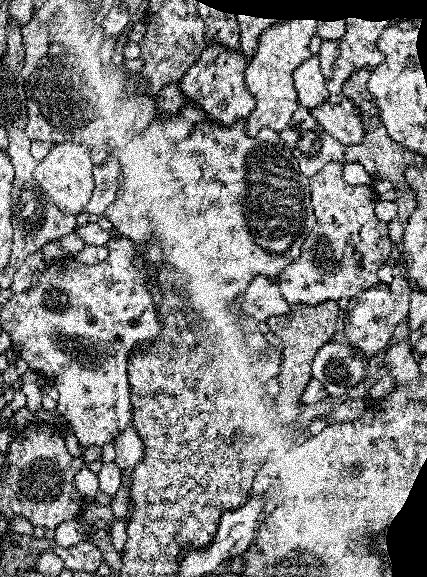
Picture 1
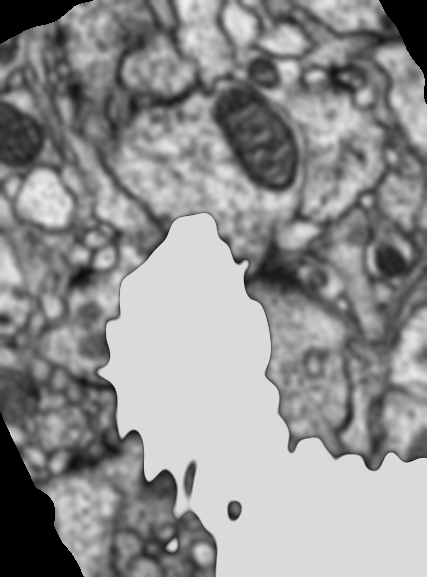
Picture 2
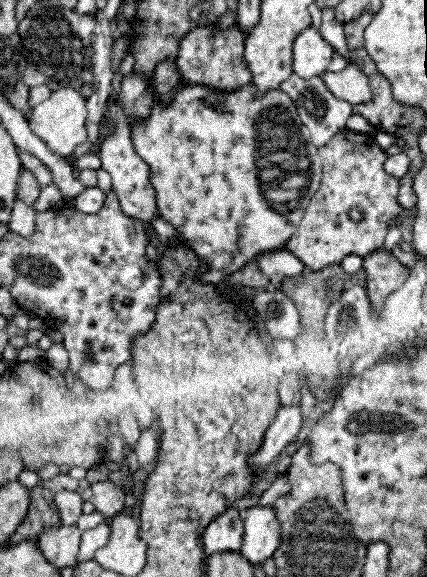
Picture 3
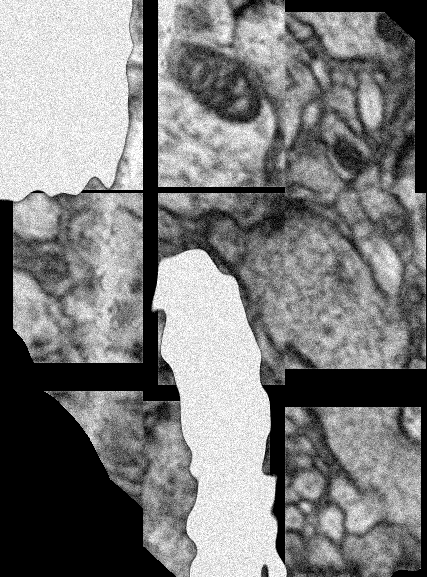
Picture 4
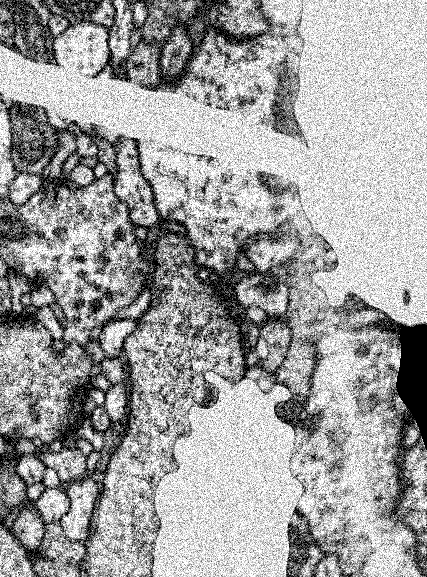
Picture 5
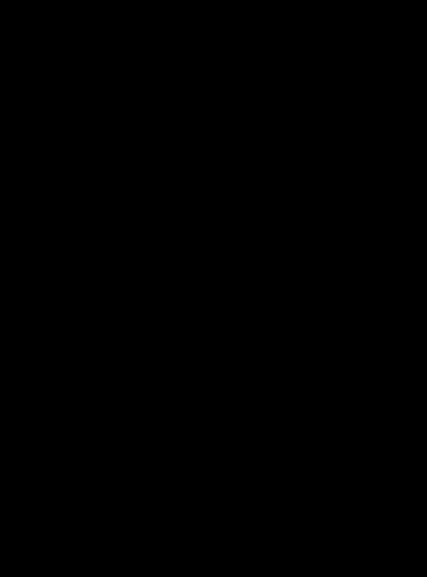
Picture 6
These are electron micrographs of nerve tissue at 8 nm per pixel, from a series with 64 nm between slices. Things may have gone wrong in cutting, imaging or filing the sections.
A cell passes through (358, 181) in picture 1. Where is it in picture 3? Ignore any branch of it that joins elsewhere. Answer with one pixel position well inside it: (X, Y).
(356, 124)

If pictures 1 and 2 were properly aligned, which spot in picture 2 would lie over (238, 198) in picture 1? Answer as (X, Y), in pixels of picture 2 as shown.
(224, 153)

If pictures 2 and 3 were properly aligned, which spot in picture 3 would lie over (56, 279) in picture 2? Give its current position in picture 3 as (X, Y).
(36, 199)

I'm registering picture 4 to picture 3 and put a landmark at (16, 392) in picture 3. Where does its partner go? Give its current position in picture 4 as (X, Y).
(171, 453)

